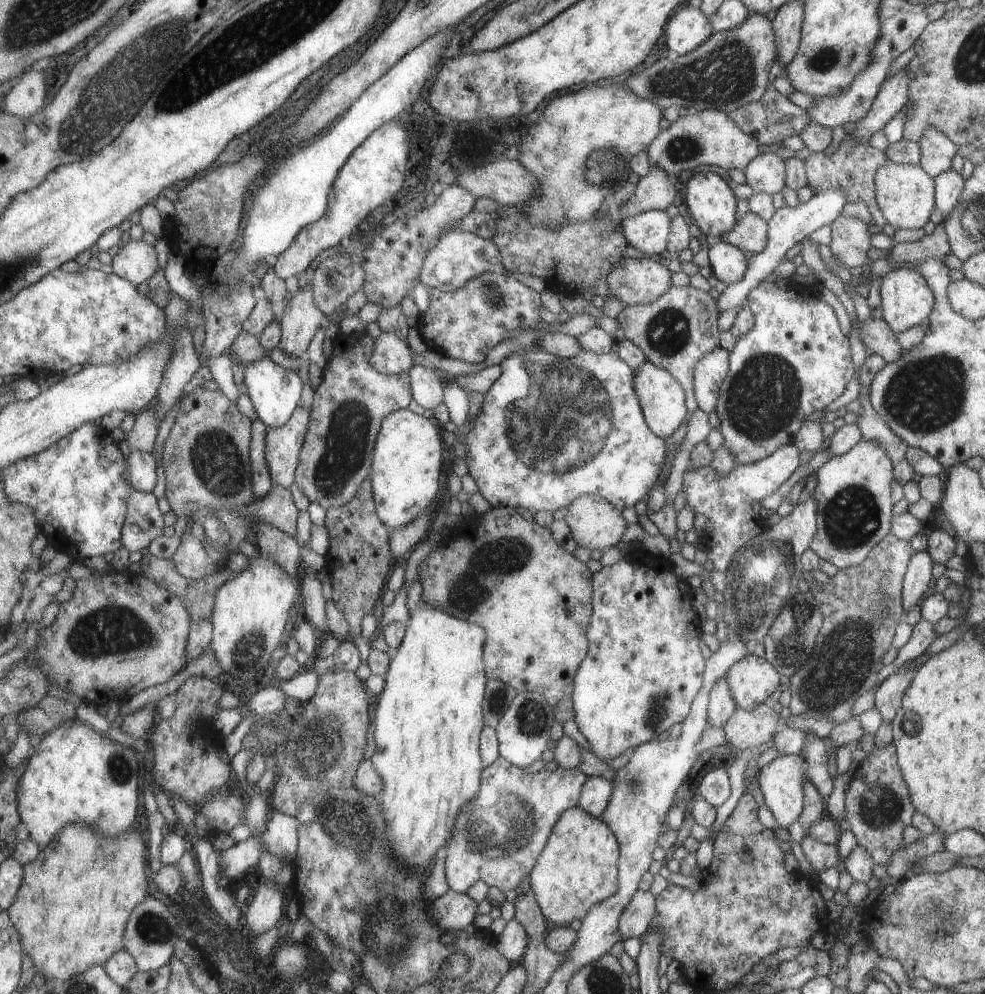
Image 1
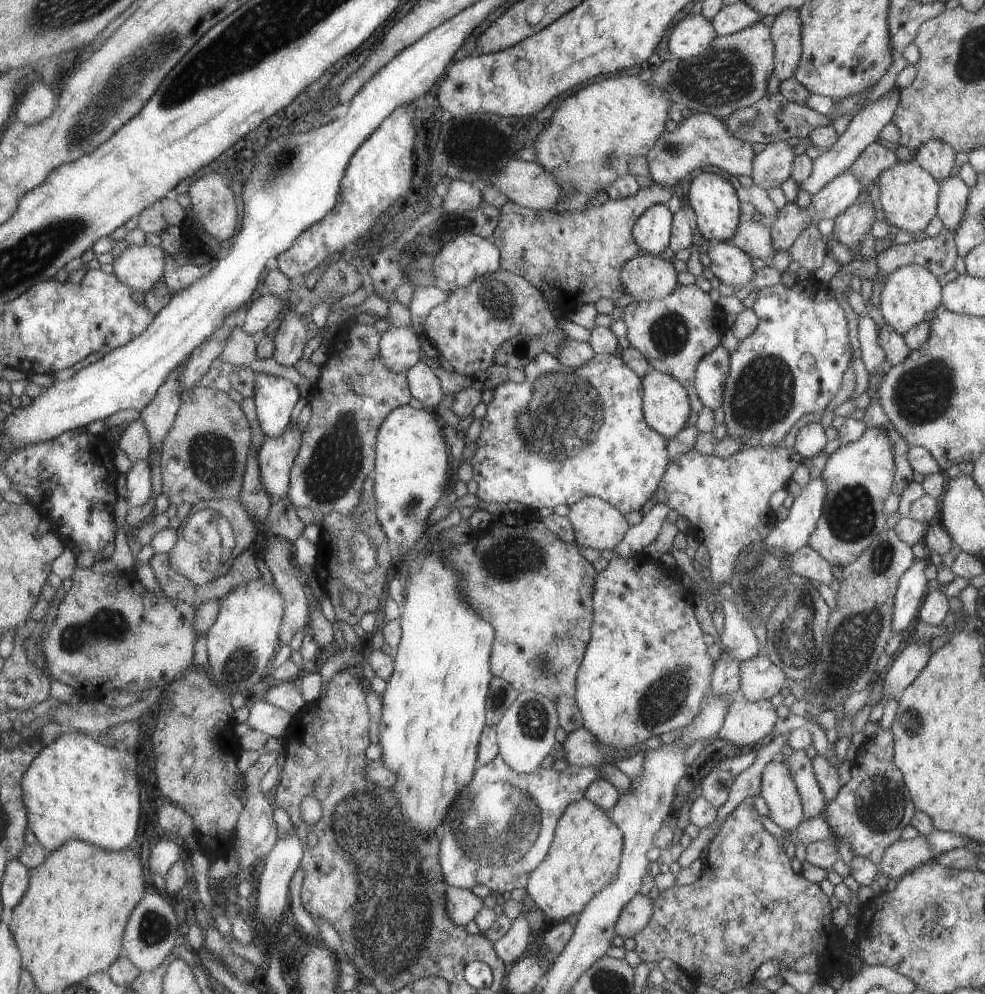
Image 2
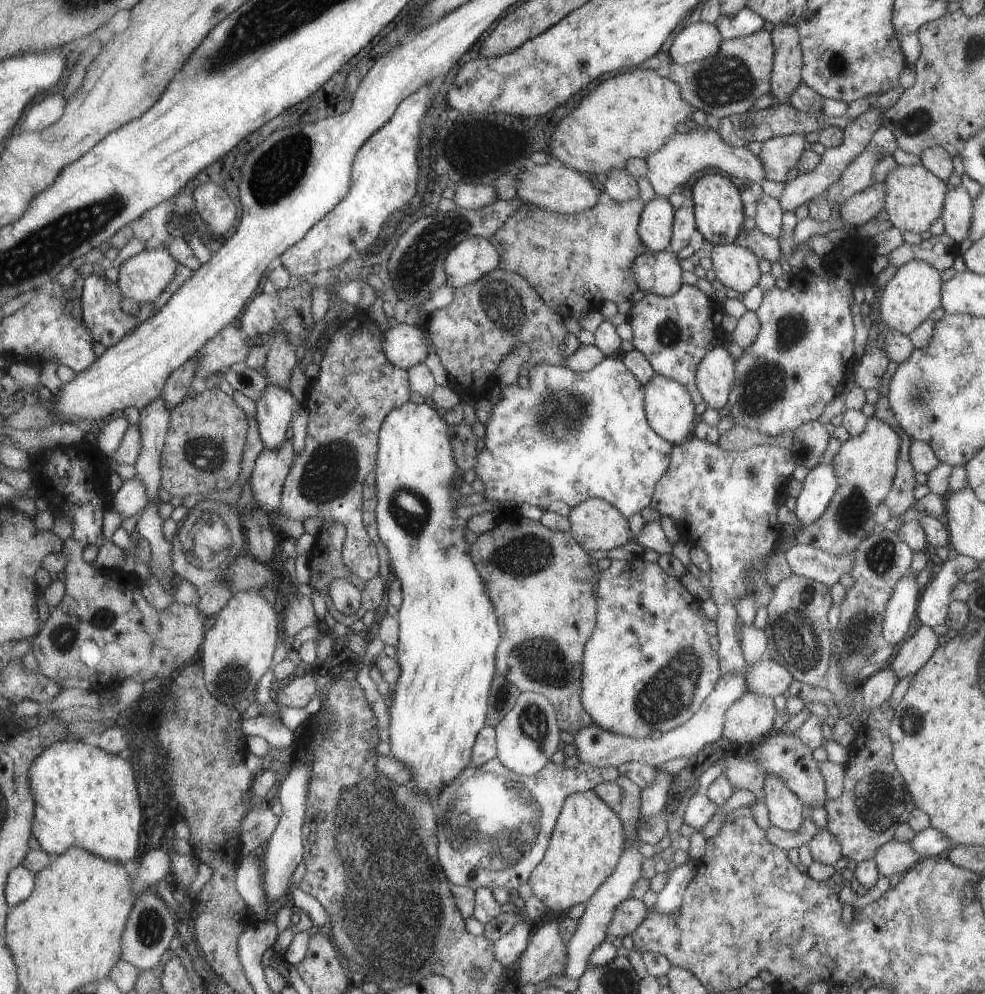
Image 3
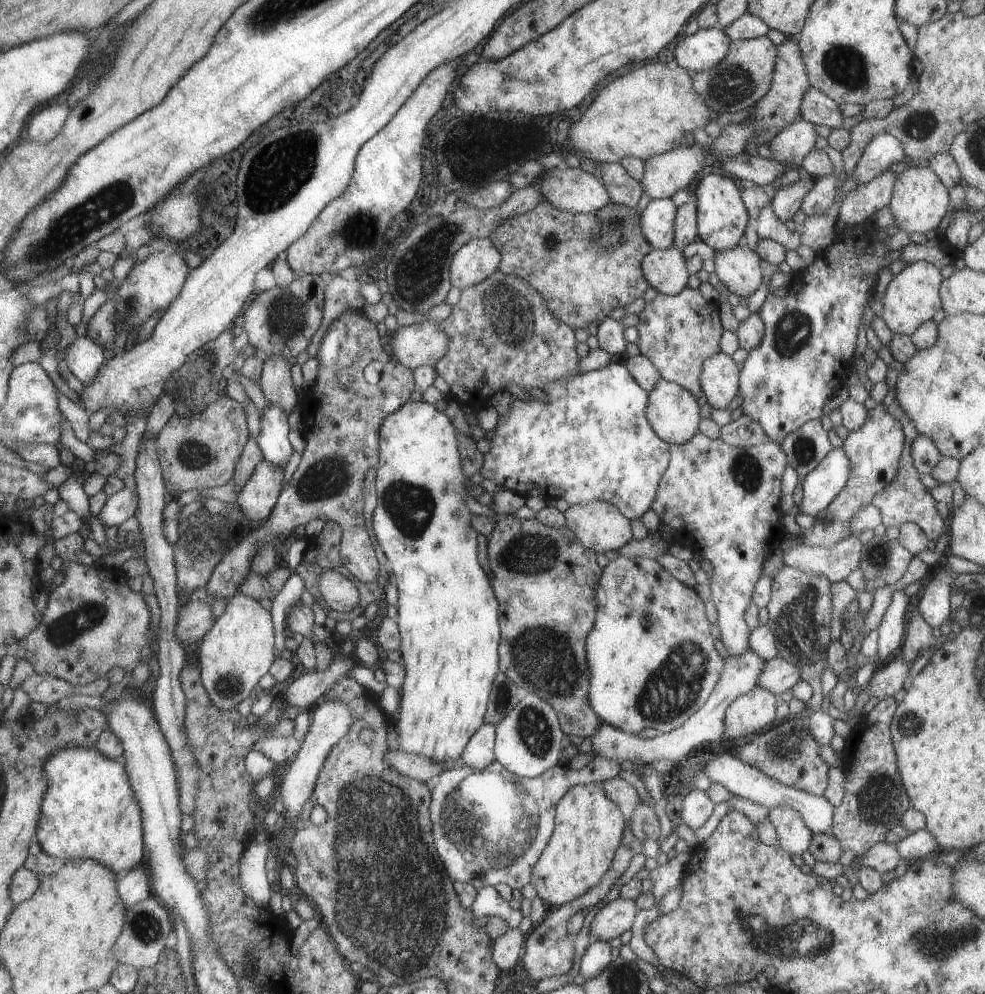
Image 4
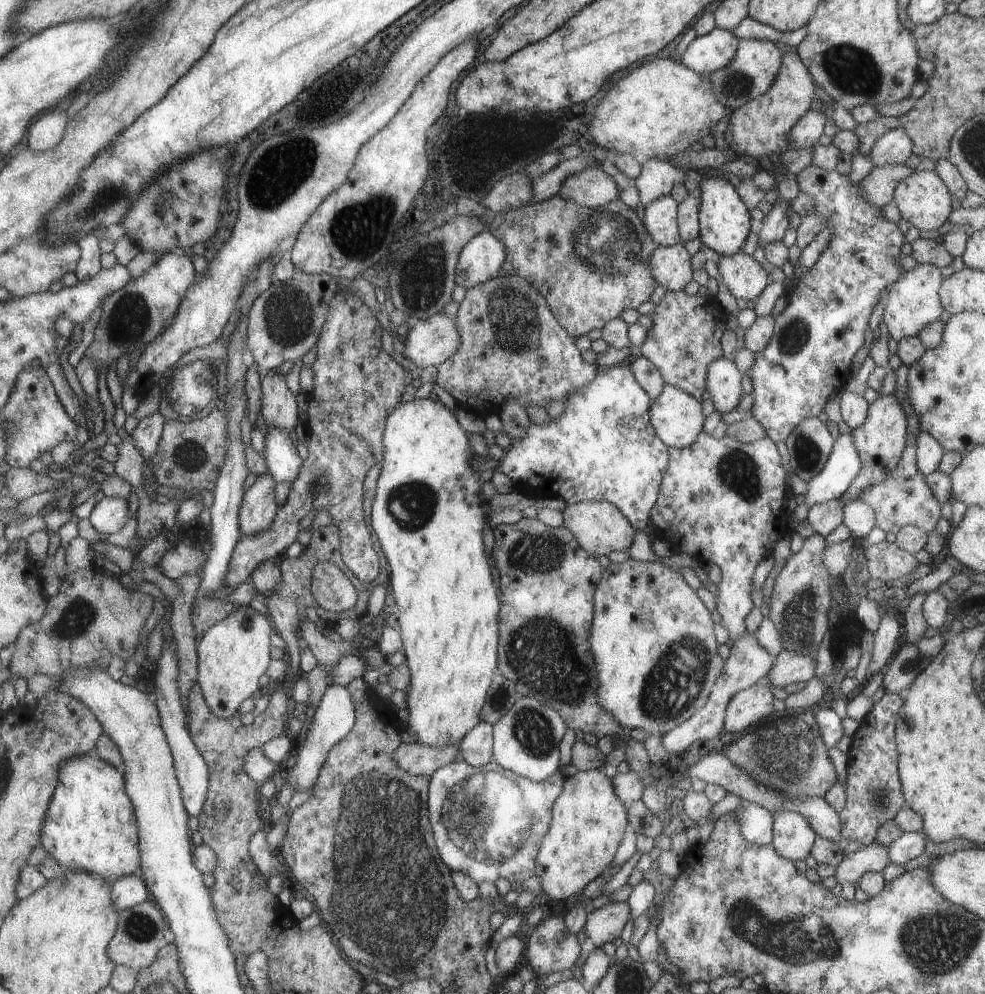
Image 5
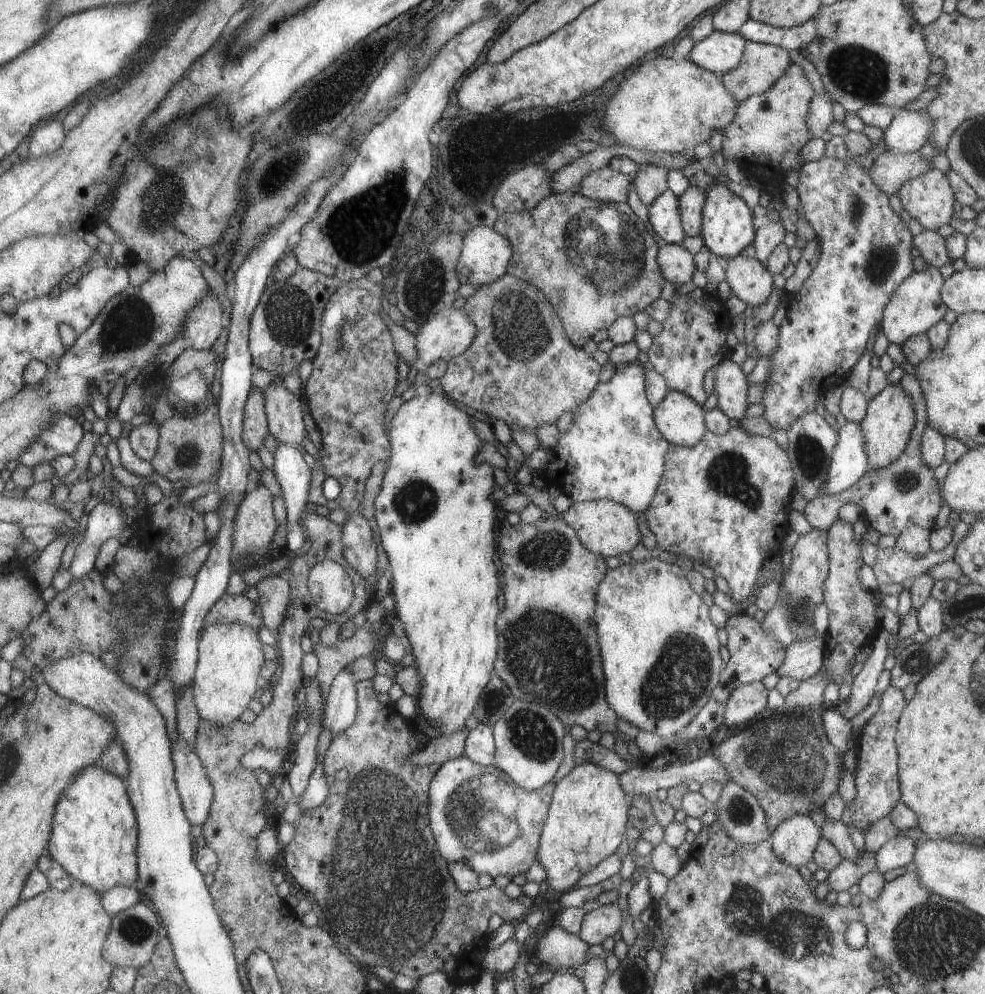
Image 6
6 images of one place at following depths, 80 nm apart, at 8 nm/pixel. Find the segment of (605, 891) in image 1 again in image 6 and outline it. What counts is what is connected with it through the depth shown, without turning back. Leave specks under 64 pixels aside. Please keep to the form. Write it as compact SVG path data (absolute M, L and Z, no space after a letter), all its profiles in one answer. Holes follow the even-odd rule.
M583 763L557 782L553 796L540 842L538 862L546 872L545 882L554 891L563 894L577 888L577 882L583 876L615 854L621 846L627 822L627 794L621 790L618 773L598 764Z

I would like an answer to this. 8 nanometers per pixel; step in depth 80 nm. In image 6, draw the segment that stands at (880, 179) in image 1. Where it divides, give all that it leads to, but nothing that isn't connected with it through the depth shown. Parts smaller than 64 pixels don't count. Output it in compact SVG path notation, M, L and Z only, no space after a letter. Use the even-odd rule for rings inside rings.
M927 169L923 174L910 178L898 188L902 208L923 229L936 231L948 224L954 216L955 192L943 172Z

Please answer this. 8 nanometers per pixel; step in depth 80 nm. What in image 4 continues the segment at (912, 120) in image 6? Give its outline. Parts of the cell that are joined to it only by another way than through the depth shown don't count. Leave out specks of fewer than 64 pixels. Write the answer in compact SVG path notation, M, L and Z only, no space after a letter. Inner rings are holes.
M879 132L867 141L857 164L847 178L853 178L857 186L864 185L885 171L889 164L903 161L904 158L902 144L894 136Z

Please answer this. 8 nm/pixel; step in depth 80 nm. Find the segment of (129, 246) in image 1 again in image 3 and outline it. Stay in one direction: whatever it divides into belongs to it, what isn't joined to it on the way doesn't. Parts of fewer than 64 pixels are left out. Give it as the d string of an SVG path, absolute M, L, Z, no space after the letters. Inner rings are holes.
M164 248L160 249L143 249L138 255L128 258L119 268L118 280L121 292L125 298L133 298L141 304L155 300L167 284L175 278L177 272L177 260L171 256L171 252Z

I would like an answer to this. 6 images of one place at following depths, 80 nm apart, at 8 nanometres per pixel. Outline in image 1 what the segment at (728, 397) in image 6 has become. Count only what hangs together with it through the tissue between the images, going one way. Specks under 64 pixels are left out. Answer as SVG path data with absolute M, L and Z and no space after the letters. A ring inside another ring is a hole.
M716 347L696 362L693 373L694 396L705 414L716 410L721 381L727 376L729 351Z

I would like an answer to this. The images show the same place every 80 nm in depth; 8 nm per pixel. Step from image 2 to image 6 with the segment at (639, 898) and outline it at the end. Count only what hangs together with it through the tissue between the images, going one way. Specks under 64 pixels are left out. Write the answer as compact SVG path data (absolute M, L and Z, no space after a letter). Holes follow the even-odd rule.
M611 903L587 912L579 936L591 944L601 944L605 938L621 930L621 908Z

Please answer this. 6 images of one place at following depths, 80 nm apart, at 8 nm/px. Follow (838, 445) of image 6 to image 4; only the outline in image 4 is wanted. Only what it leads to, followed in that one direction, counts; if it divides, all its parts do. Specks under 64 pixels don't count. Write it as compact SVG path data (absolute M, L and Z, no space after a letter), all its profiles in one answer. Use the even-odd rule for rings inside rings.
M842 446L831 449L820 463L804 476L801 502L795 508L802 514L815 518L844 488L845 481L848 480L848 470L849 461Z

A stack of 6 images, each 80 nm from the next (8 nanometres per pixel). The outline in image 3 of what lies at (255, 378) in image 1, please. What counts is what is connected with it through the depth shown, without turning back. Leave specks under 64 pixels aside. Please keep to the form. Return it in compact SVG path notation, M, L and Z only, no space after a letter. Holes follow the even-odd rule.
M275 383L255 402L255 419L265 447L278 449L285 444L296 402L287 387Z

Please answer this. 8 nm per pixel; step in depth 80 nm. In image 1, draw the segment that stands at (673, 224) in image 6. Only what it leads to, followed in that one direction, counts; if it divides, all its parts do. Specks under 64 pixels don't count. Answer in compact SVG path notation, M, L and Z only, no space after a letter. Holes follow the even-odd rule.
M663 210L639 213L620 221L624 239L639 252L659 255L666 250L671 220Z

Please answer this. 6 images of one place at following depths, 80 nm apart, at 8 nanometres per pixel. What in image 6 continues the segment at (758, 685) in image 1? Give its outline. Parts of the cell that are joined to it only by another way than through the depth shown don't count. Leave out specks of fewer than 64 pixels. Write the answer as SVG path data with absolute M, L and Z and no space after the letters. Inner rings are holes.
M815 632L807 640L797 640L785 647L785 660L776 674L803 681L815 675L822 668L826 648L825 634Z

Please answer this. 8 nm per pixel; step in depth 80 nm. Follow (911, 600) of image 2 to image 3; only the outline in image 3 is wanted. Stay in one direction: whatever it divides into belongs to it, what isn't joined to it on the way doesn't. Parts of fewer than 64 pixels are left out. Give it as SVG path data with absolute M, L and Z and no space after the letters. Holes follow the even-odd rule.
M909 571L897 581L895 592L885 609L884 629L881 631L885 644L900 644L911 632L915 622L919 593L915 575Z

